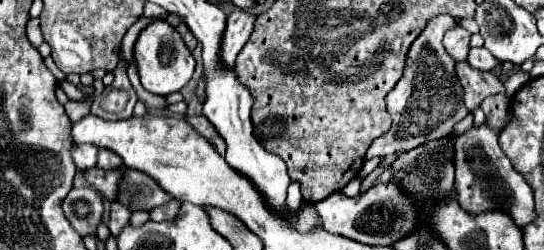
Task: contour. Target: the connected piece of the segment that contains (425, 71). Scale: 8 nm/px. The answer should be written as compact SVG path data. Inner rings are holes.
M436 16L412 42L406 54L404 76L400 78L396 88L386 96L388 110L392 114L392 128L372 142L372 146L366 152L366 158L390 156L398 150L408 152L414 146L440 140L448 136L456 122L468 116L468 108L464 106L464 88L456 78L454 60L446 54L442 46L444 32L454 26L456 22L452 16Z

